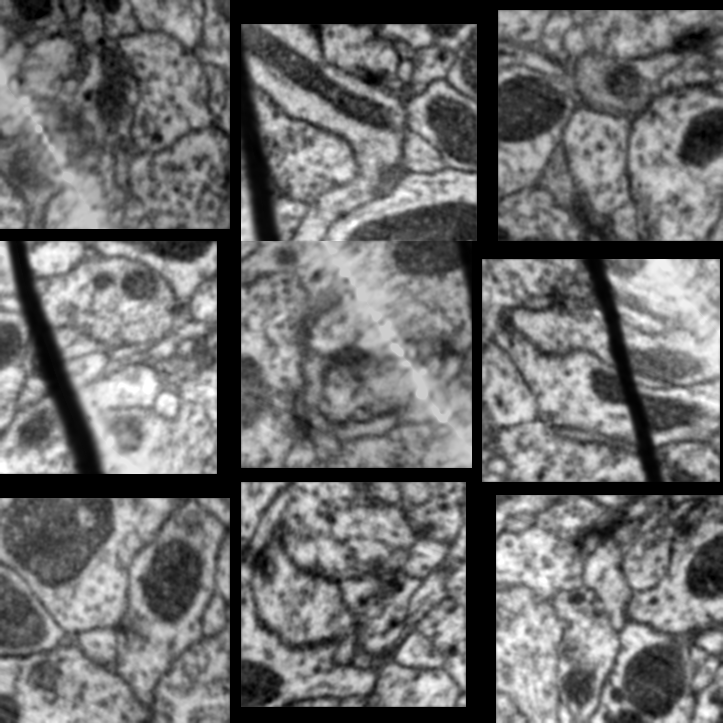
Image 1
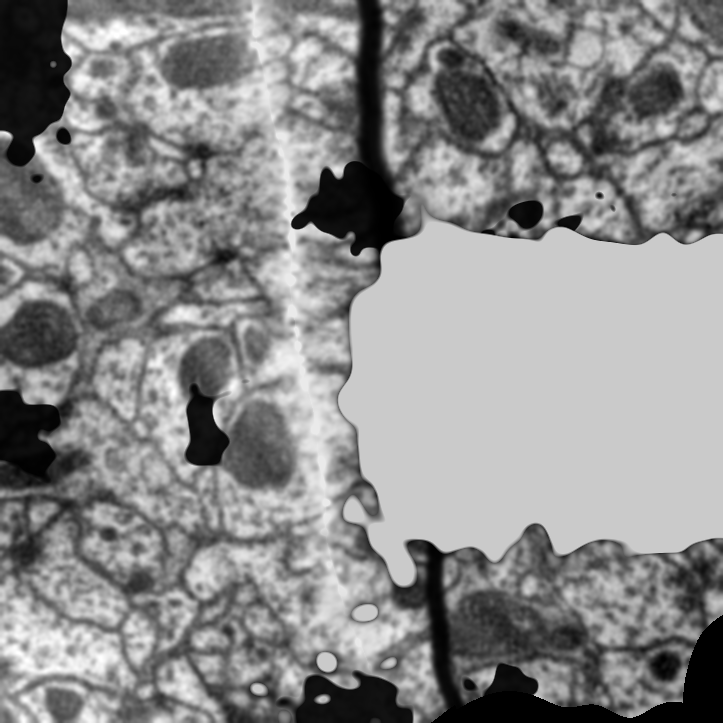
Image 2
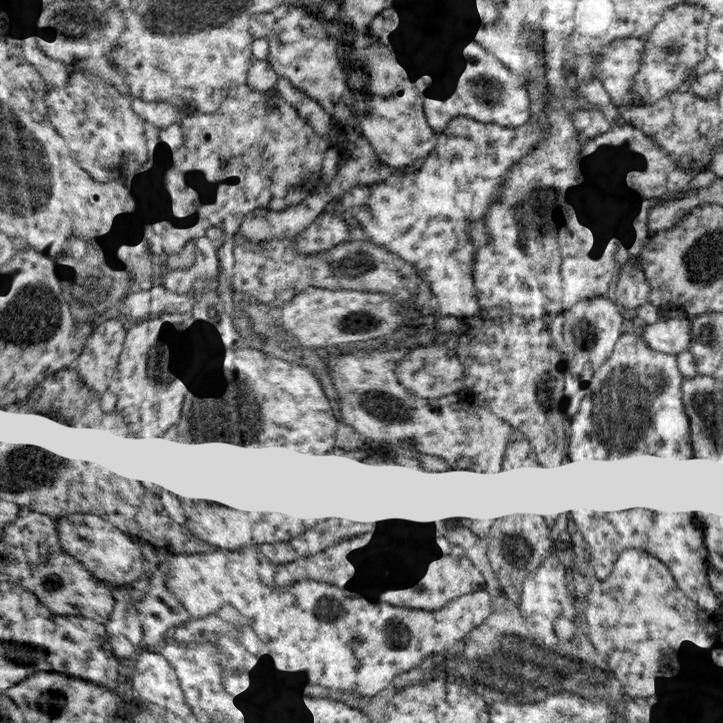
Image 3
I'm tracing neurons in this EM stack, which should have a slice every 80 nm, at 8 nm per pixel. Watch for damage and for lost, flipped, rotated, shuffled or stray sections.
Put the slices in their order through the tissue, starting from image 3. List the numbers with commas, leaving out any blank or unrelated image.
3, 2, 1

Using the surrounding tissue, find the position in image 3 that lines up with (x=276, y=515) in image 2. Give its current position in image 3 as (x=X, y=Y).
(x=248, y=533)

